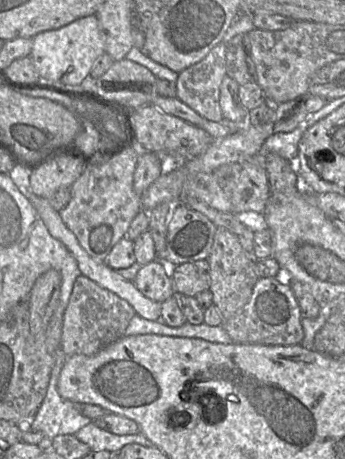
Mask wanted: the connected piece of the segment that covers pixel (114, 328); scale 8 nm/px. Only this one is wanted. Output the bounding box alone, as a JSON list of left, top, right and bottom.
[61,274,135,357]

